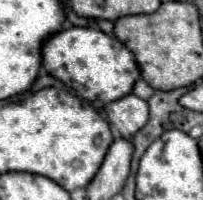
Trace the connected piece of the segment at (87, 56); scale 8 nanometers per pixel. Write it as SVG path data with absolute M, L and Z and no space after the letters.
M80 26L60 30L42 44L42 66L50 76L72 88L80 98L90 102L102 100L104 104L130 94L140 76L134 54L118 38L112 38L98 28Z

